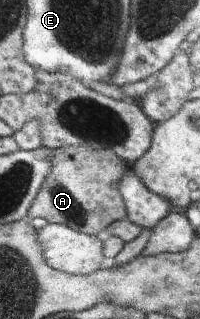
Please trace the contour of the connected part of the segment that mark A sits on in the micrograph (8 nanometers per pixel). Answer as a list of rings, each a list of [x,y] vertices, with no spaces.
[[[88,146],[59,147],[50,153],[52,171],[44,179],[26,218],[40,217],[49,224],[67,225],[90,236],[106,234],[112,222],[127,217],[125,203],[120,193],[120,179],[124,175],[125,163],[112,151],[99,151]]]

